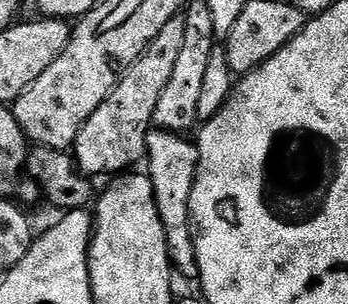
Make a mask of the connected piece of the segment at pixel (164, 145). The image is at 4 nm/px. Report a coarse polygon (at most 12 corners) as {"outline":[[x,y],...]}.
{"outline":[[150,131],[145,168],[174,273],[200,279],[190,226],[198,150]]}

